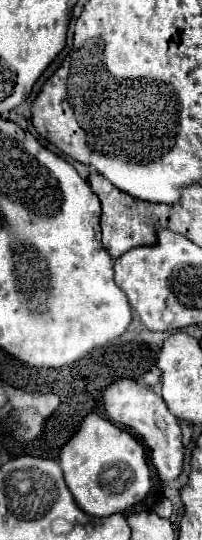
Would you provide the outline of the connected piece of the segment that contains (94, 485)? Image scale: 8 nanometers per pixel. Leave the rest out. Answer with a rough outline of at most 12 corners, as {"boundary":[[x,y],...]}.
{"boundary":[[96,413],[62,447],[78,507],[124,513],[152,487],[142,445]]}

